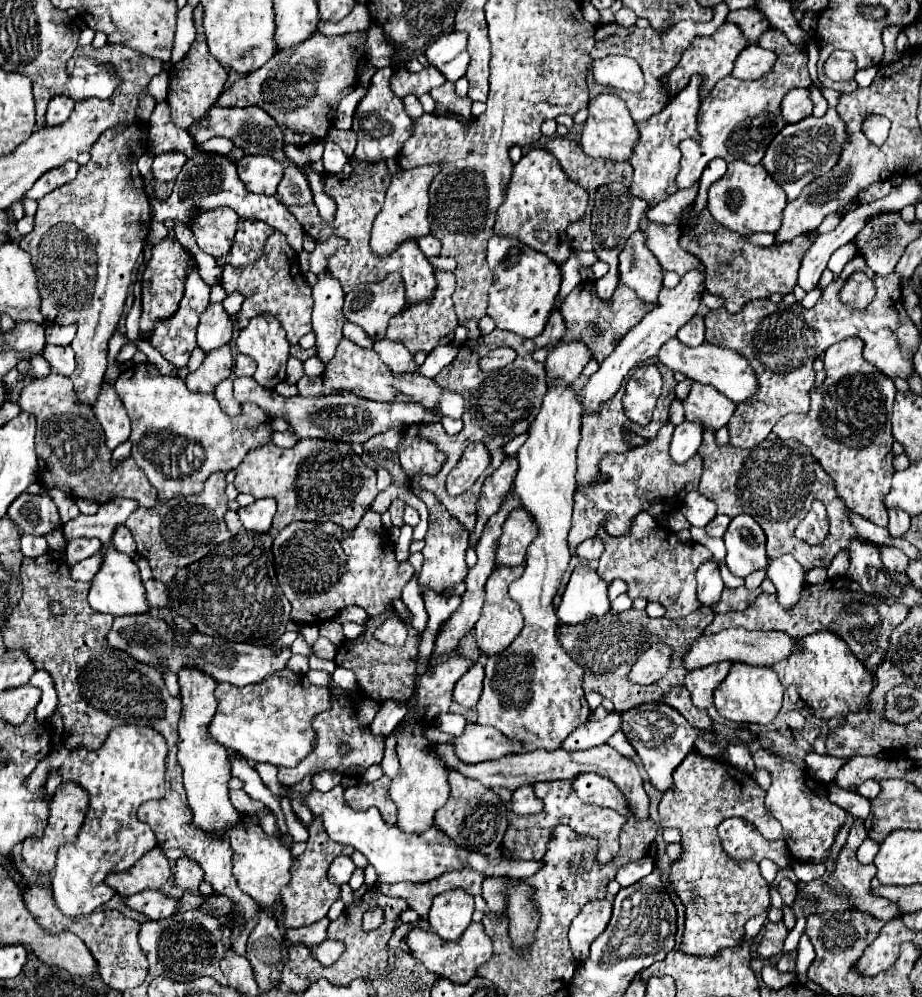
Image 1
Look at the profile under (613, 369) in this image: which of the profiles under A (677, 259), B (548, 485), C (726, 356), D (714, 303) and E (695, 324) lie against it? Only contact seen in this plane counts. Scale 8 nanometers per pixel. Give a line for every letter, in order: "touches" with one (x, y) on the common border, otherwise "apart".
A: touches (691, 269)
B: touches (580, 405)
C: touches (664, 344)
D: touches (700, 301)
E: touches (686, 322)

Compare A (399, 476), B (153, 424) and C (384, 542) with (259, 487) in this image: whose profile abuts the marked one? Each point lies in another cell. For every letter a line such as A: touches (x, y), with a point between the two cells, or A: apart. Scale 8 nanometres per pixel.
A: touches (366, 464)
B: touches (248, 452)
C: touches (323, 522)

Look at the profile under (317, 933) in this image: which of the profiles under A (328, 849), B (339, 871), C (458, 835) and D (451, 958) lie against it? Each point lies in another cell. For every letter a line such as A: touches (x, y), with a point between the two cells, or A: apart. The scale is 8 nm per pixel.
A: touches (305, 925)
B: apart
C: apart
D: apart

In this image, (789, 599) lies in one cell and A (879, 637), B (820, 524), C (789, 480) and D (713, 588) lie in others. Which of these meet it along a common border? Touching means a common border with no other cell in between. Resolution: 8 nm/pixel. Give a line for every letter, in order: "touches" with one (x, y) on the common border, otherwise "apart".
A: touches (794, 604)
B: apart
C: touches (792, 557)
D: apart

